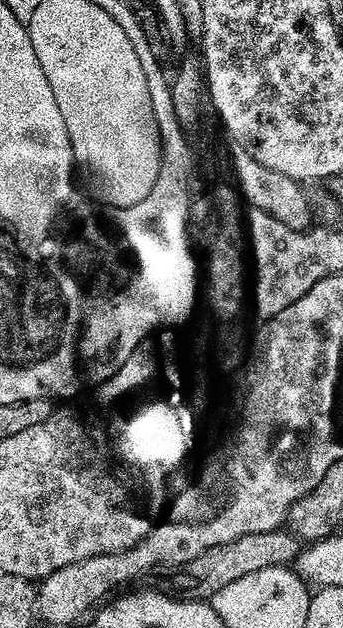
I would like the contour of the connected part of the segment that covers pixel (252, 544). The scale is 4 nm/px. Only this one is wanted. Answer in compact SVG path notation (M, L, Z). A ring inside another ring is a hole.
M280 529L265 533L245 533L245 537L237 537L237 541L225 541L225 545L213 545L201 557L193 557L193 561L185 561L176 567L164 567L153 575L154 590L160 591L172 599L194 599L209 601L225 585L246 577L248 573L257 573L260 569L270 567L286 567L294 564L301 550L300 540L290 530Z

